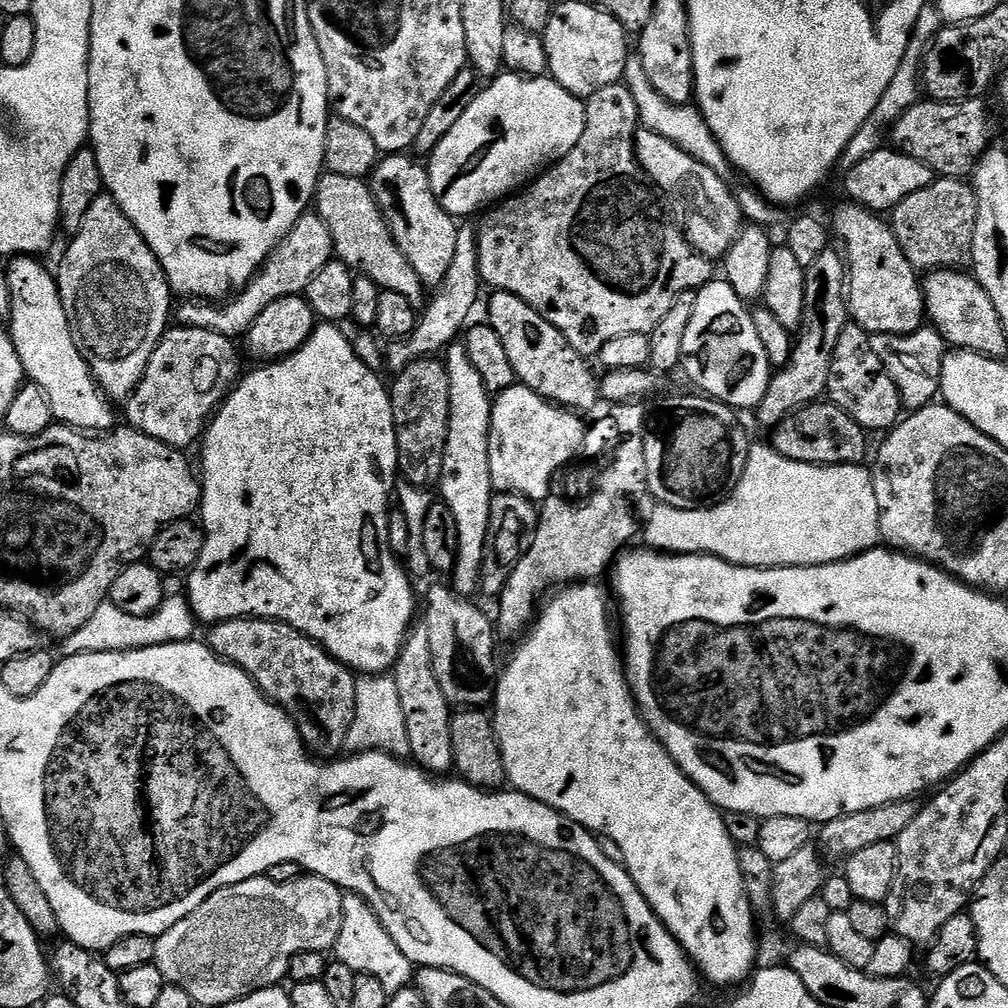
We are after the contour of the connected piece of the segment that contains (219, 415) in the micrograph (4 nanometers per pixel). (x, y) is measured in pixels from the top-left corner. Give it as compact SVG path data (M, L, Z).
M324 322L315 327L309 340L295 353L284 359L271 363L265 363L263 366L256 366L252 373L245 375L243 379L233 388L228 399L216 409L203 437L204 444L204 472L202 468L202 495L200 498L200 507L198 509L199 519L202 521L204 529L204 545L202 546L202 554L198 558L196 565L187 573L187 591L186 599L192 612L195 614L197 621L203 622L205 625L211 626L222 622L223 620L233 620L234 618L242 618L243 616L262 616L266 620L281 620L290 626L294 626L294 630L298 630L302 634L306 634L316 644L321 646L330 653L339 664L345 664L347 668L352 669L356 674L384 674L396 667L396 659L402 650L404 640L408 637L410 629L413 627L414 621L418 616L418 604L416 608L416 592L414 581L408 575L405 565L401 563L398 556L392 552L390 546L390 538L388 537L388 516L390 504L388 504L388 495L393 495L394 489L398 484L398 473L400 472L399 448L396 441L394 414L392 413L392 398L389 389L379 380L377 373L369 369L363 364L362 358L355 353L352 342L347 339L337 327L335 323Z

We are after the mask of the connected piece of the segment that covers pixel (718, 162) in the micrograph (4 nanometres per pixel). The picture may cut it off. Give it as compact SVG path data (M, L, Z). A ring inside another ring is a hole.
M639 58L629 59L628 68L624 72L624 80L628 89L634 94L634 102L638 102L638 114L643 127L654 130L654 134L662 134L662 138L670 138L670 142L674 142L674 146L686 150L686 154L698 158L698 162L710 166L710 170L721 174L727 173L726 170L729 170L730 163L724 153L724 147L714 138L699 107L693 106L691 103L675 104L662 98L662 94L658 94L658 90L654 90Z

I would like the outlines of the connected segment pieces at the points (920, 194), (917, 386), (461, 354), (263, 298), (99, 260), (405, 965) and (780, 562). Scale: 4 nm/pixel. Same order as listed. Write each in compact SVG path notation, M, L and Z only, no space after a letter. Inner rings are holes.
M936 178L930 186L910 194L910 198L906 198L899 206L892 209L890 227L898 238L898 246L902 246L913 268L959 269L971 261L977 218L976 189L967 179Z
M931 326L918 329L905 336L882 334L872 336L872 345L882 358L888 376L894 378L894 386L900 391L900 402L905 409L915 410L933 403L940 396L942 362L946 345L942 333Z
M453 342L448 345L446 365L450 380L449 437L446 438L445 458L438 481L439 499L450 510L450 514L454 514L454 526L456 527L456 566L450 572L453 580L451 583L461 596L472 598L477 595L484 555L488 553L490 506L494 495L490 478L490 426L492 425L494 400L482 382L482 374L474 370L474 362L470 360L470 354L463 342Z
M307 212L292 228L286 239L264 261L259 272L253 276L251 282L229 304L213 302L203 298L188 298L184 305L177 307L174 312L175 319L185 328L201 328L214 330L223 336L244 338L258 316L262 314L272 302L280 298L297 296L305 293L309 282L328 262L333 259L335 248L329 228L315 212Z
M101 194L94 198L81 229L68 242L68 249L60 260L60 272L57 271L55 277L72 337L101 392L113 402L127 401L138 382L142 382L142 374L146 374L150 354L154 354L158 342L170 327L168 316L170 320L174 312L174 293L168 287L168 279L154 250L150 250L113 196Z
M345 895L342 930L338 934L334 956L346 966L350 966L350 970L378 978L378 982L382 982L382 986L386 986L390 994L409 987L414 980L414 966L410 958L406 958L402 950L398 950L394 938L390 938L390 934L384 929L372 907L361 896Z
M753 443L753 444L752 444L752 445L751 445L751 447L749 447L749 450L748 450L748 461L747 461L747 462L746 462L746 470L745 470L745 471L744 471L744 473L743 473L743 474L742 474L742 478L741 478L741 479L740 479L740 481L739 481L739 482L738 482L738 486L737 486L737 487L736 487L736 489L735 489L735 490L734 490L734 491L733 491L733 492L732 492L732 493L730 493L730 494L729 494L729 495L728 495L728 496L727 496L727 498L726 498L726 499L725 499L725 500L724 500L724 501L723 501L723 502L722 502L722 503L720 503L720 504L716 504L716 505L714 505L714 506L713 506L713 507L712 507L712 508L695 508L695 509L694 509L694 510L682 510L682 509L681 509L681 508L670 508L670 507L667 507L667 506L656 506L656 509L654 509L654 510L653 510L653 512L652 512L652 517L650 517L650 518L649 518L649 520L648 520L648 525L646 525L646 526L645 526L645 528L644 528L644 525L643 525L643 528L642 528L642 540L643 540L643 536L644 536L644 540L645 540L645 542L646 542L646 543L648 543L648 544L645 544L645 545L648 545L648 546L651 546L651 547L652 547L652 548L653 548L653 549L656 549L656 550L671 550L671 551L672 551L672 552L673 552L673 553L676 553L676 554L703 554L703 555L705 555L705 556L720 556L720 557L722 557L722 559L724 559L724 560L729 560L729 561L730 561L730 562L731 562L731 564L741 564L741 565L742 565L742 566L746 566L746 567L747 567L747 568L810 568L810 567L812 567L812 565L813 565L813 564L837 564L837 563L838 563L838 562L839 562L839 561L840 561L840 560L851 560L851 559L852 559L852 557L853 557L853 556L858 556L858 555L860 555L860 553L862 553L862 552L870 552L870 551L872 551L872 549L873 549L873 548L875 548L875 547L877 547L877 545L879 545L879 544L880 544L880 543L881 543L881 538L880 538L880 515L879 515L879 514L878 514L878 494L874 494L874 482L873 482L873 481L872 481L872 473L871 473L871 471L869 471L869 469L868 469L868 468L867 468L867 467L865 467L865 465L864 465L864 464L807 464L807 463L806 463L806 462L794 462L794 461L793 461L793 460L791 460L791 459L790 459L790 458L786 458L786 457L785 457L785 456L783 456L783 455L782 455L782 454L778 454L778 453L777 453L777 452L776 452L776 451L774 451L774 449L772 449L772 448L771 448L771 447L770 447L770 446L769 446L769 445L768 445L768 444L767 444L767 443L764 443L764 444L756 444L756 443Z

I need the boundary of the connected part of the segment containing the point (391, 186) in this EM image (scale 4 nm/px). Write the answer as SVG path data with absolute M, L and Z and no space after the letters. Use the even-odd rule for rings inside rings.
M388 154L377 164L370 177L370 187L380 203L380 209L384 211L384 218L388 221L388 229L392 231L392 237L398 242L398 246L414 266L414 270L420 275L420 280L425 286L439 286L444 283L446 274L450 270L450 264L454 262L454 250L458 247L460 228L457 217L450 215L440 205L440 200L432 192L432 179L428 177L428 169L423 163L411 160L408 154Z

